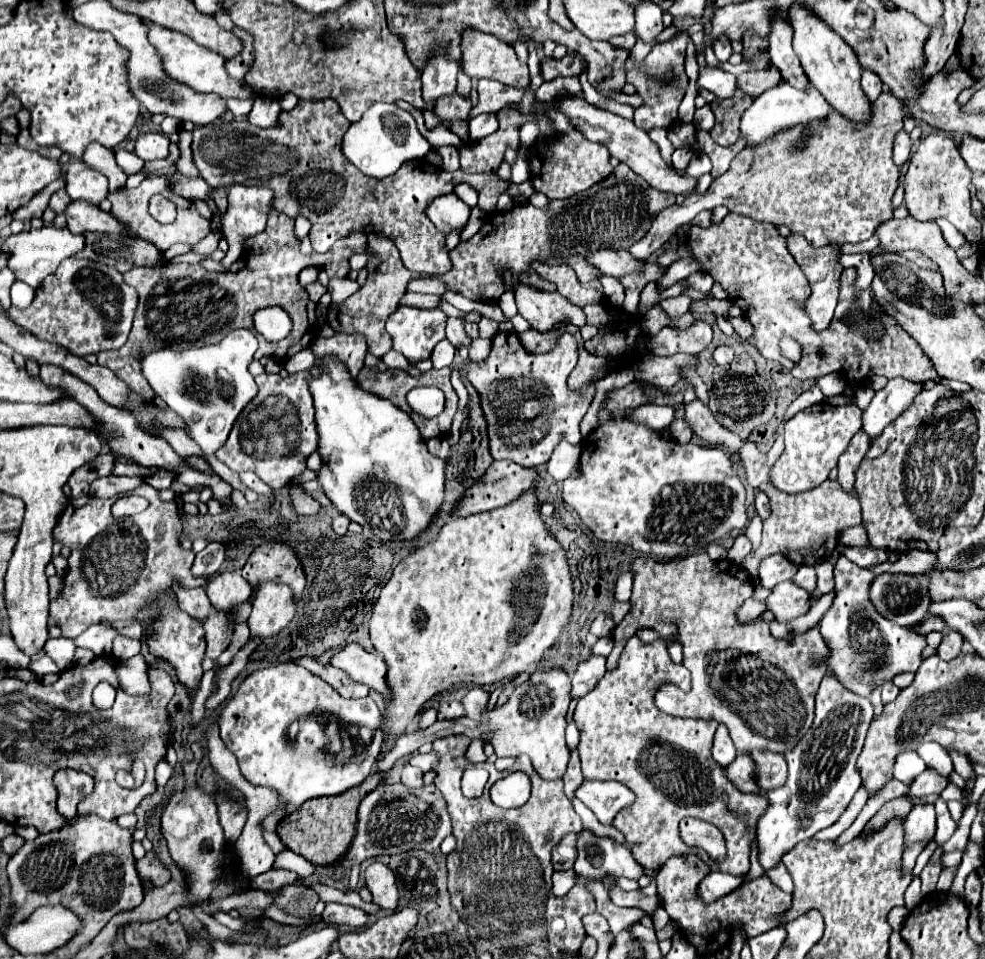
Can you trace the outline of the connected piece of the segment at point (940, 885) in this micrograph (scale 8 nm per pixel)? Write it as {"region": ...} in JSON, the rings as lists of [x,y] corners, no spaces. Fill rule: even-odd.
{"region":[[[956,867],[943,868],[936,885],[936,890],[941,893],[948,893],[955,874]]]}

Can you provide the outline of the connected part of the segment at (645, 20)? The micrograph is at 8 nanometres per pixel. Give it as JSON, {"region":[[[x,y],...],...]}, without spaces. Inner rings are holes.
{"region":[[[638,1],[636,3],[636,27],[634,27],[634,35],[642,43],[654,43],[662,31],[664,31],[662,9],[656,3]]]}

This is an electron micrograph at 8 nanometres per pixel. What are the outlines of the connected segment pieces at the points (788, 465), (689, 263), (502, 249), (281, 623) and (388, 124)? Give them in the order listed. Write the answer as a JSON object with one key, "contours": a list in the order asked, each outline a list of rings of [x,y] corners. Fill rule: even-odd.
{"contours":[[[[816,403],[796,413],[784,423],[786,449],[770,469],[770,483],[784,493],[800,493],[820,485],[828,479],[830,469],[836,467],[838,457],[844,453],[858,429],[862,429],[862,409],[856,405],[836,407],[830,403]]],[[[686,257],[686,259],[678,259],[674,261],[670,267],[668,267],[668,273],[658,281],[658,287],[660,289],[666,289],[670,287],[672,283],[678,283],[678,281],[684,281],[690,273],[694,271],[700,271],[700,265],[696,265],[696,261],[692,261],[692,257]]],[[[620,163],[618,167],[614,167],[614,171],[604,181],[592,185],[590,189],[586,189],[578,195],[572,195],[568,199],[548,201],[546,211],[542,211],[542,209],[538,209],[528,202],[521,203],[525,205],[516,205],[508,213],[488,213],[482,229],[472,239],[464,241],[452,249],[452,257],[450,257],[452,259],[452,271],[448,271],[444,277],[440,277],[440,281],[446,285],[446,289],[456,291],[456,293],[464,295],[466,299],[496,301],[504,291],[504,283],[498,277],[498,271],[508,267],[512,271],[512,277],[516,277],[516,281],[528,281],[530,285],[554,291],[552,283],[548,279],[540,277],[532,267],[534,261],[540,261],[546,265],[566,263],[576,271],[580,283],[588,283],[588,269],[584,269],[584,249],[632,247],[636,241],[640,241],[646,235],[656,213],[662,211],[666,205],[672,205],[674,199],[676,199],[674,193],[662,193],[662,191],[650,187],[640,175],[632,173],[632,169],[628,169],[628,165]]],[[[262,583],[254,593],[252,615],[248,619],[250,639],[270,639],[278,635],[294,617],[296,603],[288,585]]],[[[388,103],[372,105],[364,113],[364,117],[352,125],[352,129],[354,133],[350,133],[348,129],[348,133],[344,135],[344,147],[342,147],[344,155],[364,175],[374,179],[394,175],[404,161],[422,159],[424,153],[428,153],[430,149],[428,141],[418,131],[416,119],[408,111],[398,109],[396,105],[388,105]]]]}

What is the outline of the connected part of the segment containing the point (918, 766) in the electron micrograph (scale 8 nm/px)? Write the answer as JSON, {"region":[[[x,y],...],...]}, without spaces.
{"region":[[[916,751],[900,753],[896,757],[896,767],[894,767],[894,777],[902,781],[904,785],[910,785],[920,773],[926,771],[926,763],[918,757]]]}

